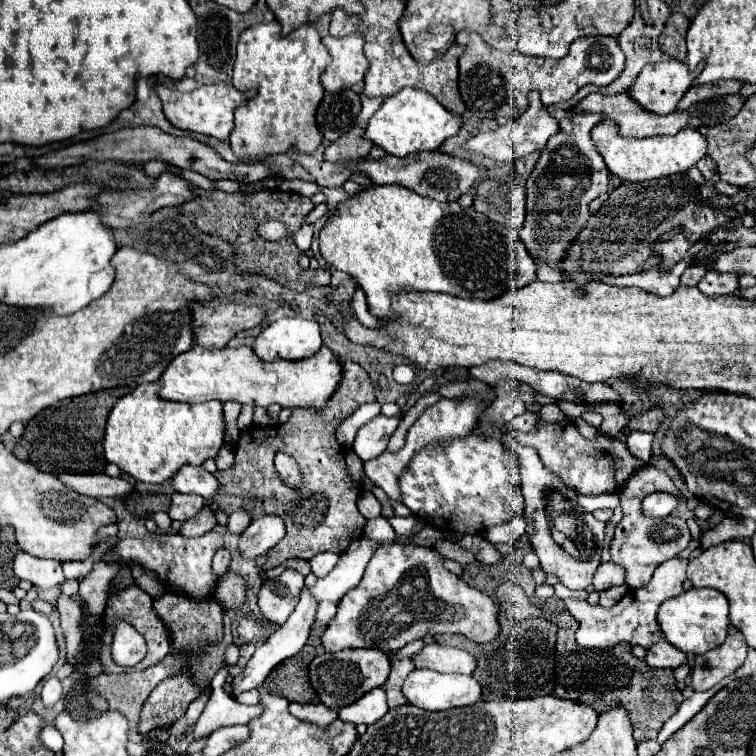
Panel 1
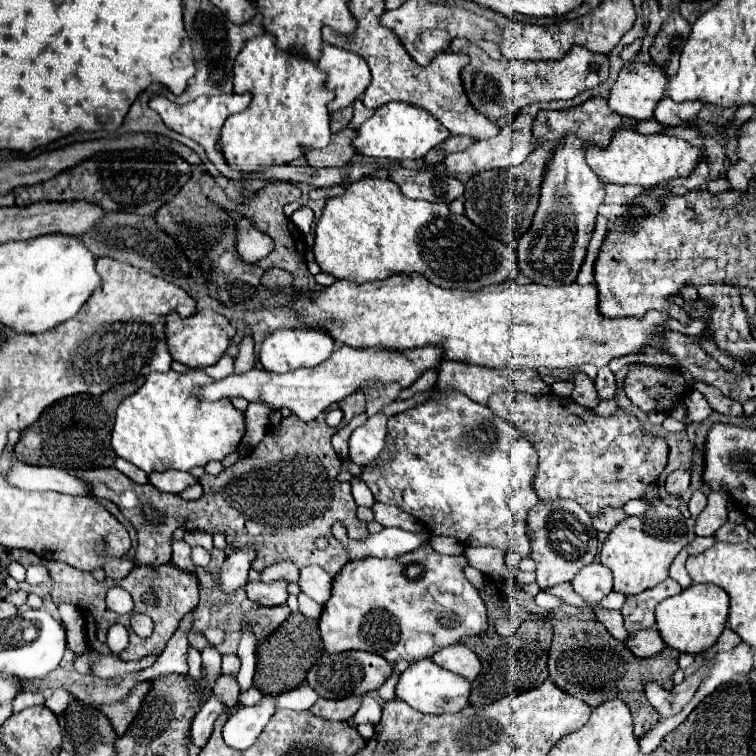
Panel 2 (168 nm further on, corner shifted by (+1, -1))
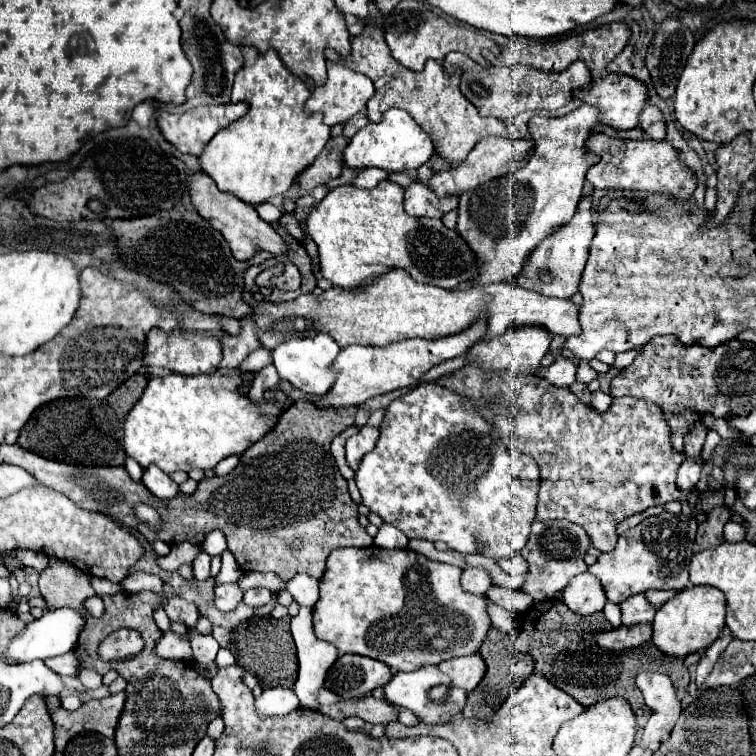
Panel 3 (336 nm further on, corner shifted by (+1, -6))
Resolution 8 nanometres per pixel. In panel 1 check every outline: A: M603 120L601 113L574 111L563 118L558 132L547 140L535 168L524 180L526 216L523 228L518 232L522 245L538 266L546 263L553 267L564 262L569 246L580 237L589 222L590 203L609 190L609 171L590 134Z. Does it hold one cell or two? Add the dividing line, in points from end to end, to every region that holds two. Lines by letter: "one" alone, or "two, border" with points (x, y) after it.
A: one

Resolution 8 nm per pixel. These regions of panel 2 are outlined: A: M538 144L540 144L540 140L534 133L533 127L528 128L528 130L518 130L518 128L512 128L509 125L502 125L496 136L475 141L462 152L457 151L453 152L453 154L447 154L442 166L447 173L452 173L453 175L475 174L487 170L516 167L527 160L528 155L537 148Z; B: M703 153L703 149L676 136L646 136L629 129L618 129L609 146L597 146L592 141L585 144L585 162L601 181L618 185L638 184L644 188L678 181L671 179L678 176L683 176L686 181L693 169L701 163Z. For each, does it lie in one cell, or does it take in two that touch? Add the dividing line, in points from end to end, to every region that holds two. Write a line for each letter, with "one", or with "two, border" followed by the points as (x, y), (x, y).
A: one
B: one

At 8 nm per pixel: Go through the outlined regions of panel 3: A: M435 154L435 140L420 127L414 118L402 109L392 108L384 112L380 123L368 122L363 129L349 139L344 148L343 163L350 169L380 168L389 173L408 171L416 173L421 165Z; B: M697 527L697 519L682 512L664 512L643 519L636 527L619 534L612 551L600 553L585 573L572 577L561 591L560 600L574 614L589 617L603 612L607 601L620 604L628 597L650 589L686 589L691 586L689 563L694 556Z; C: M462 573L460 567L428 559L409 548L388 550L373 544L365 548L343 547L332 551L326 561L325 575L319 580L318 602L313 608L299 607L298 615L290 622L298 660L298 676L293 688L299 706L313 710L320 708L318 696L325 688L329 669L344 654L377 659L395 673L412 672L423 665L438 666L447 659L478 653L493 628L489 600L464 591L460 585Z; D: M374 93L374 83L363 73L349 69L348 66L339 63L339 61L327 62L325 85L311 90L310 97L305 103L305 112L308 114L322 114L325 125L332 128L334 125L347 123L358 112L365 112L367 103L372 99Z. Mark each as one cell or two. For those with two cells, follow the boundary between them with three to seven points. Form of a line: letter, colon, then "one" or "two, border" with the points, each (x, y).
A: one
B: two, border (587, 570), (599, 581), (607, 600)
C: two, border (313, 608), (313, 632), (321, 640), (330, 642), (336, 648), (339, 655)
D: one

